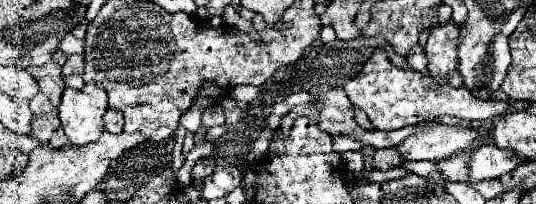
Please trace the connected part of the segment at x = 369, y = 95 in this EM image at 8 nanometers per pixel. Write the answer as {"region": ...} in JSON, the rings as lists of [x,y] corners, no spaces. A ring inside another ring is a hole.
{"region":[[[377,49],[369,61],[363,65],[361,73],[345,85],[345,93],[351,103],[365,111],[369,121],[375,129],[391,131],[401,129],[407,125],[417,125],[423,121],[437,119],[441,115],[453,115],[467,121],[487,121],[499,117],[509,111],[511,101],[493,101],[493,99],[479,99],[465,87],[437,87],[427,75],[413,71],[413,69],[399,69],[395,67],[383,49]]]}

